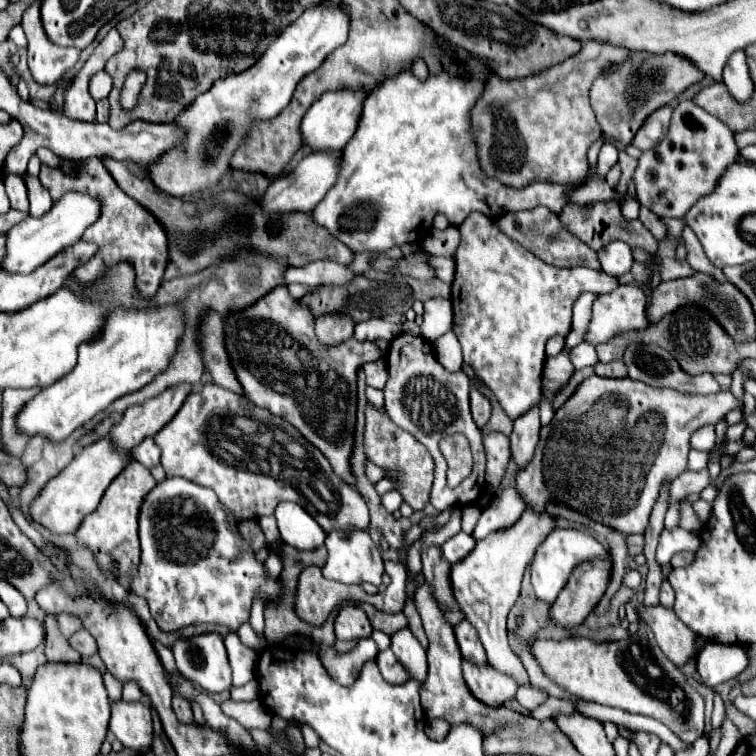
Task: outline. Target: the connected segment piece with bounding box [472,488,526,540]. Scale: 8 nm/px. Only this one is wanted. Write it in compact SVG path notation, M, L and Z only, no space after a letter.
M506 488L482 512L472 536L476 540L480 540L480 538L486 538L488 534L492 534L496 530L506 530L520 520L524 510L526 510L526 506L524 506L522 498L518 498L516 488Z

